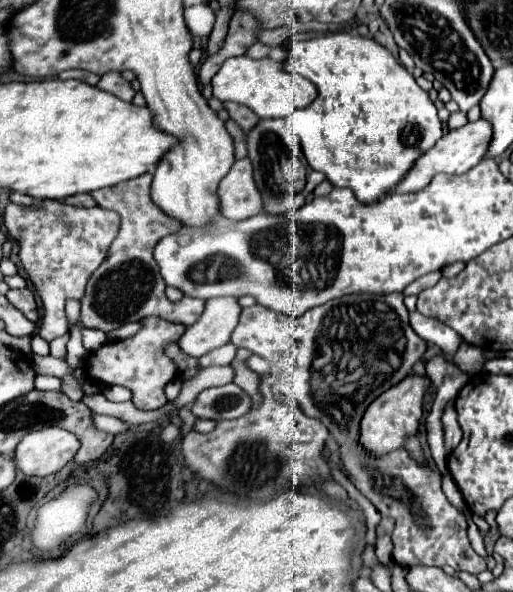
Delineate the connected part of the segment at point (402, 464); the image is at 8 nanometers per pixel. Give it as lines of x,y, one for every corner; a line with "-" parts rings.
401,292
399,294
349,294
333,302
327,302
323,306
311,308
307,314
299,318
273,312
269,308
263,308
261,304
243,308
239,324
233,330
231,342
275,364
281,370
281,374
285,374
289,380
283,384
293,386
293,392
295,392
293,396
297,398
303,412
311,418
319,418
327,426
329,436
339,444
341,468
345,470
351,484
375,504
381,516
395,520
395,528
391,532
391,540
393,540
391,556
395,564
403,568
411,568
417,564
441,568
449,564
451,568
455,568
455,572
469,572
473,576
487,570
487,562
471,548
471,542
467,538
467,522
463,514
459,514
449,504
449,500
445,498
441,490
439,470
433,470
427,464
427,460
423,462
413,460
405,448
393,450
385,456
373,456
369,454
369,450
363,450
359,442
359,436
361,436
359,424
367,406
391,384
403,380
413,370
413,364
423,356
427,348
425,340
421,340
409,324
409,312
403,304

